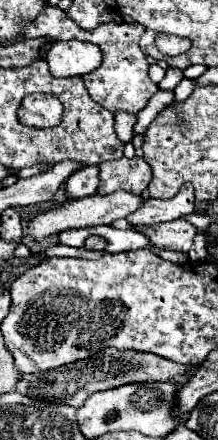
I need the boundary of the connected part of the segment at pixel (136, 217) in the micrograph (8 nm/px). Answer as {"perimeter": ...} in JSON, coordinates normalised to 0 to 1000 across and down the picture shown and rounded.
{"perimeter":[[[839,418],[812,445],[775,455],[711,455],[683,450],[647,468],[647,477],[610,482],[583,505],[592,509],[739,509],[739,505],[784,505],[830,491],[885,486],[894,482],[894,445],[885,445],[885,423]]]}

